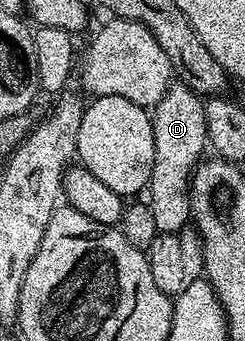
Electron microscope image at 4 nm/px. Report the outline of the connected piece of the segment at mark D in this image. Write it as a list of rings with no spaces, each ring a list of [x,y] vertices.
[[[173,82],[151,112],[154,129],[154,169],[146,188],[146,204],[154,213],[160,233],[174,235],[185,230],[192,219],[192,175],[208,147],[205,100],[182,82]]]

